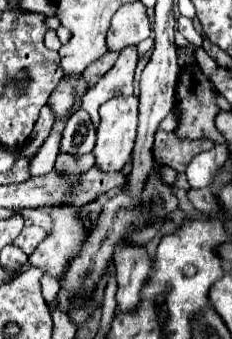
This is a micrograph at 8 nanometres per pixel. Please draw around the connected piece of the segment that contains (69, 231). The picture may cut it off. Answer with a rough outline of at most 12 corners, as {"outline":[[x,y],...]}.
{"outline":[[74,205],[52,209],[52,233],[28,257],[60,277],[86,237]]}

